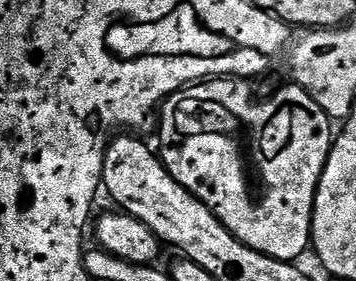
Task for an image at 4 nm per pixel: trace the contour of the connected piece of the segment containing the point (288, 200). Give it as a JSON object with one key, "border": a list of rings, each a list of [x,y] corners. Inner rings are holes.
{"border":[[[212,78],[180,88],[172,96],[167,97],[158,109],[159,144],[157,143],[157,148],[161,153],[164,166],[177,178],[177,182],[184,184],[197,199],[205,202],[205,206],[209,206],[209,210],[213,210],[215,217],[241,243],[274,260],[295,262],[298,261],[297,258],[303,251],[308,251],[311,248],[311,223],[313,222],[313,210],[315,209],[315,195],[319,189],[319,179],[325,170],[325,162],[331,153],[333,143],[333,128],[331,132],[331,124],[333,124],[333,120],[332,117],[325,114],[325,110],[321,110],[321,106],[317,106],[317,102],[313,102],[311,93],[300,88],[294,82],[288,83],[288,88],[277,89],[272,96],[267,96],[264,100],[255,100],[255,92],[251,89],[251,84],[252,81],[247,78]],[[235,116],[243,116],[243,121],[235,120]],[[191,124],[200,124],[203,129],[200,132],[193,133],[191,136]]]}

